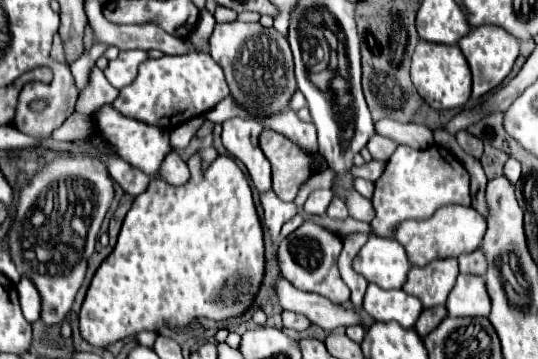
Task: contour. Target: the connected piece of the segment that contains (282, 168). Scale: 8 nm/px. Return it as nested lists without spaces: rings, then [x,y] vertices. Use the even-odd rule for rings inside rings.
[[[264,129],[260,135],[260,149],[272,165],[272,189],[282,201],[294,201],[300,187],[312,177],[316,155],[302,151],[284,135]]]

